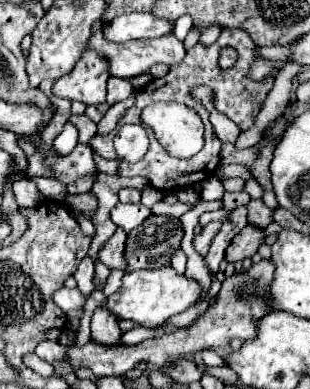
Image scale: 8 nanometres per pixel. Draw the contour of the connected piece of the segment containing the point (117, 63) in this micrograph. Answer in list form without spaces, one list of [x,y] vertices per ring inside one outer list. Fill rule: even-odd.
[[[101,32],[91,36],[91,42],[87,42],[87,50],[95,50],[99,56],[103,56],[109,64],[109,74],[119,76],[119,78],[133,78],[139,74],[145,74],[153,64],[167,64],[175,66],[185,58],[185,48],[183,42],[179,42],[173,34],[169,36],[159,36],[153,40],[131,40],[123,44],[111,44],[103,38]]]

